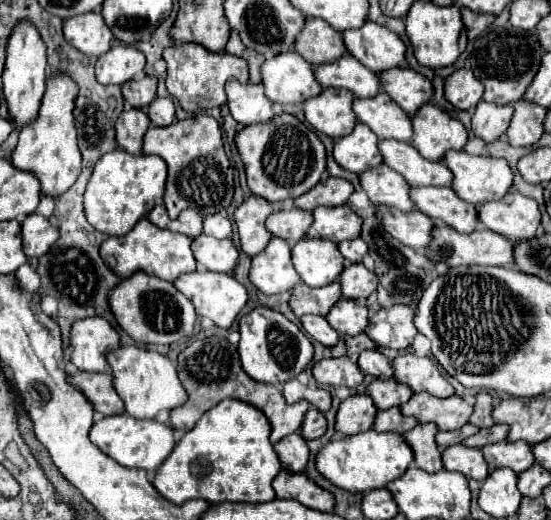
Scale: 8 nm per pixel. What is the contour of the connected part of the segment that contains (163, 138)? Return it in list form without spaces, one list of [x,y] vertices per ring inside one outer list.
[[[197,114],[165,128],[151,126],[143,140],[143,154],[161,156],[169,166],[165,206],[171,218],[177,218],[185,208],[203,216],[229,208],[235,192],[233,166],[223,148],[223,130],[213,116]]]

